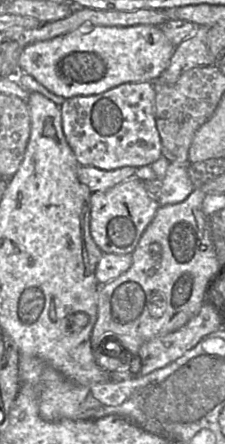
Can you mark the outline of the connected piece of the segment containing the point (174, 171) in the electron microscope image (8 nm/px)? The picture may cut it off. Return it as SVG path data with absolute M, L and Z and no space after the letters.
M171 162L161 181L161 192L157 198L159 206L183 202L194 187L188 175L189 163Z

